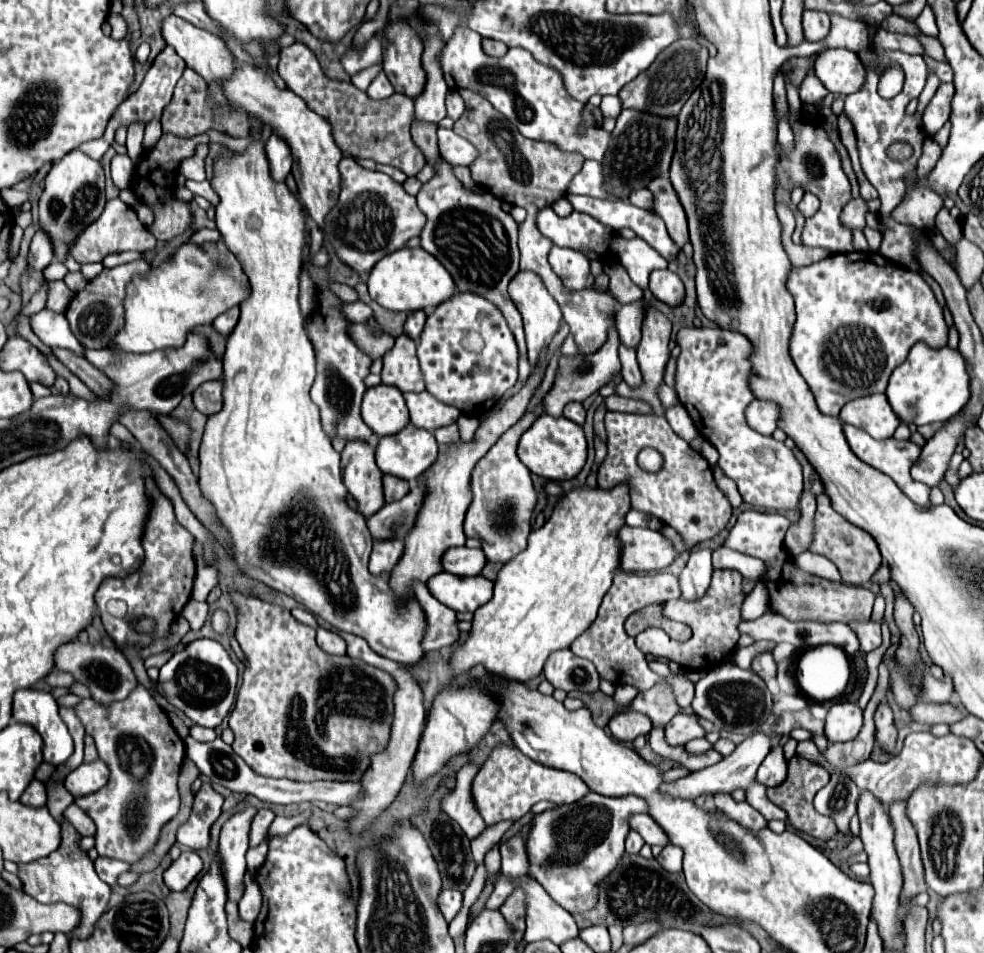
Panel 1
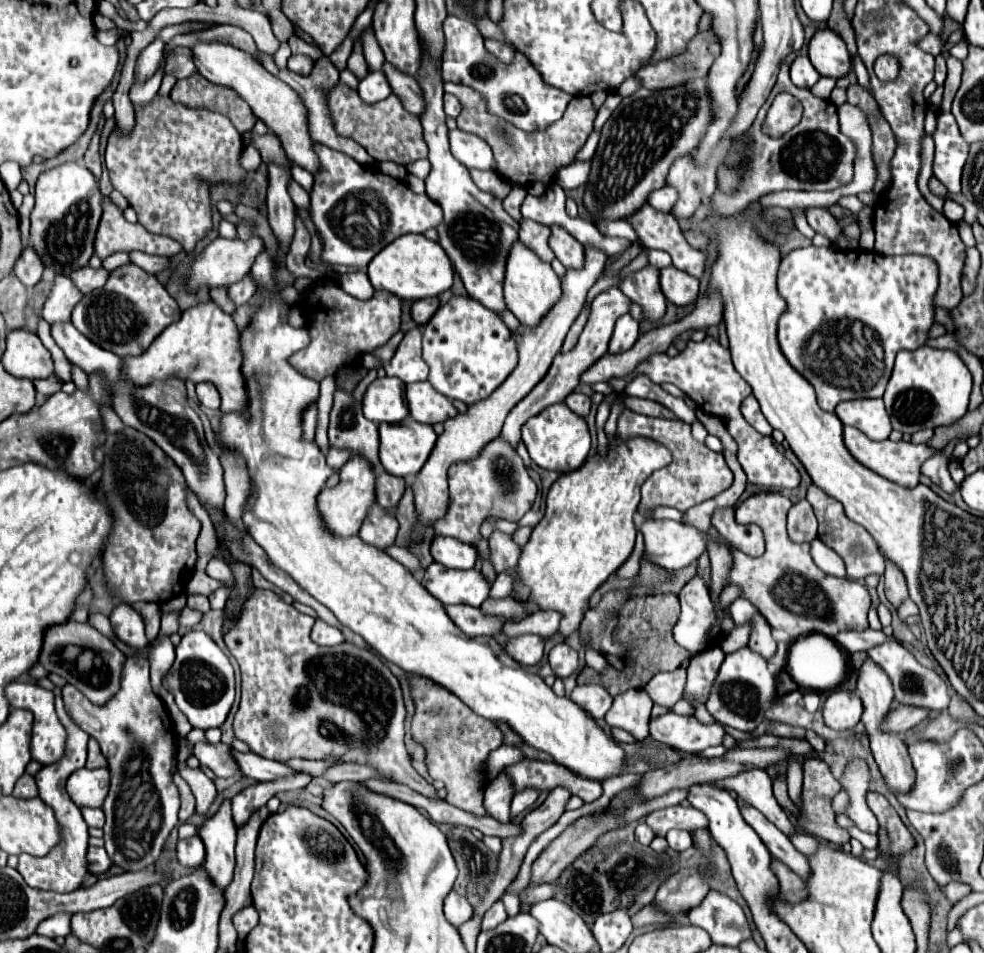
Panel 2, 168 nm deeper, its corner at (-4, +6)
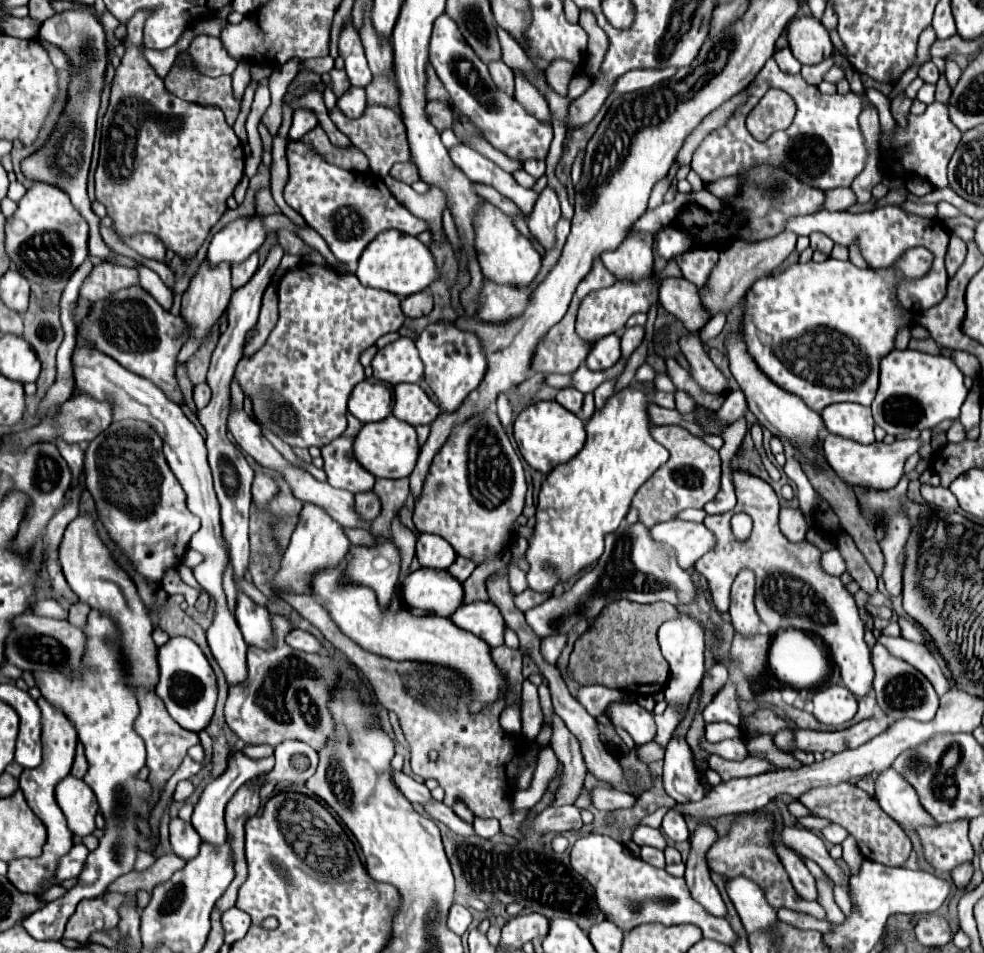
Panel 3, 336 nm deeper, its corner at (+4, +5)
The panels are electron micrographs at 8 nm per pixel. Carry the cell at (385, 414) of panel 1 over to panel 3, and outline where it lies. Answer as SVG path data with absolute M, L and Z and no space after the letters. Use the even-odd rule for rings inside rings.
M365 378L359 382L349 396L349 412L363 424L387 418L391 414L391 404L391 390L375 378Z

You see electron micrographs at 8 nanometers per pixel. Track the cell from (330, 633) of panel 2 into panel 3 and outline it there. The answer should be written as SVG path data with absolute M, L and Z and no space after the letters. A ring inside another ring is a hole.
M291 630L287 634L285 642L291 648L301 650L301 652L319 652L319 648L321 648L321 642L315 636L311 636L309 632L305 632L305 630Z

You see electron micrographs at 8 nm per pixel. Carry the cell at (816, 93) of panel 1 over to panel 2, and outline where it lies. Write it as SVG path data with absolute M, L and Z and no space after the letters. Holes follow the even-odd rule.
M797 57L797 59L791 63L791 81L793 81L797 87L811 89L819 79L821 79L821 75L815 71L815 67L813 67L811 61L809 61L809 57Z

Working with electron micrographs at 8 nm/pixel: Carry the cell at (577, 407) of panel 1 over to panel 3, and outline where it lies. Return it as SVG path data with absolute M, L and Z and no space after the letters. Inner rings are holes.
M561 388L559 394L557 394L557 402L567 408L569 412L577 414L581 410L581 404L583 404L583 394L575 388Z

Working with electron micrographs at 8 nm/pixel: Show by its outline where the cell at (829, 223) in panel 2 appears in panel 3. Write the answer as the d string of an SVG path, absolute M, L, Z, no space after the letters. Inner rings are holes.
M815 232L815 234L811 234L809 236L811 238L811 248L813 250L819 250L819 252L823 252L823 254L831 254L831 248L833 248L833 242L825 236L825 234L819 234L819 232Z

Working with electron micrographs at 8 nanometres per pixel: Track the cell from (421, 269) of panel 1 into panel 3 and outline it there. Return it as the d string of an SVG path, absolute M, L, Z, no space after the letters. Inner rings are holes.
M383 230L367 244L367 250L363 250L355 276L363 286L387 290L399 298L407 298L419 290L425 290L439 276L439 270L429 248L415 236L399 234L397 230Z

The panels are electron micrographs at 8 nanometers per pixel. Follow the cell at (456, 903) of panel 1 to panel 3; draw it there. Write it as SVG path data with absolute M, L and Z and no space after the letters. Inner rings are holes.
M453 904L451 910L449 910L449 920L447 920L447 924L449 924L449 928L451 928L457 936L463 936L465 930L469 928L469 924L471 924L471 912L469 912L465 906L461 906L461 904Z

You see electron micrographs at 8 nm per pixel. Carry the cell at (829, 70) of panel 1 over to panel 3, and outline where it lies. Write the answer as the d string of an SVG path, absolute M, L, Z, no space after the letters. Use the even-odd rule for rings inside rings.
M813 16L791 20L787 26L787 40L793 56L801 64L819 64L833 50L829 32Z

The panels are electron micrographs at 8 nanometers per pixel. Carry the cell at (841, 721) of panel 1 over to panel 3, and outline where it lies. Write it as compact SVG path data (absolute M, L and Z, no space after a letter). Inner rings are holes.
M841 684L823 686L813 696L813 716L823 724L845 724L857 712L857 698Z

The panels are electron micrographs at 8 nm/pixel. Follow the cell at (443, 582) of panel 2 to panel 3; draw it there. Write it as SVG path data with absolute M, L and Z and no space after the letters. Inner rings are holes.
M419 568L419 570L407 574L407 576L401 580L399 594L401 594L403 606L405 606L411 614L415 614L415 616L435 614L435 616L445 616L445 618L449 618L449 616L461 606L463 586L461 586L461 582L455 580L447 570Z

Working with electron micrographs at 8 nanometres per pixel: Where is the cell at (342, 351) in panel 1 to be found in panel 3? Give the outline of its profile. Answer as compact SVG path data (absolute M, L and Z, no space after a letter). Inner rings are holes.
M341 436L335 442L321 448L327 482L333 488L343 488L353 494L369 492L375 484L375 476L367 474L367 470L361 470L359 462L355 462L353 458L351 446L353 446L353 438Z

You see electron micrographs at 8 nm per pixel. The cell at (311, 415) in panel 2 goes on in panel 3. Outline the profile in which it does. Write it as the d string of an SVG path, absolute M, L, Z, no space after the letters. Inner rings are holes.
M299 264L289 268L277 286L277 294L279 322L261 350L239 360L235 380L251 400L253 418L259 426L271 430L291 448L321 448L339 438L347 428L349 394L361 380L365 380L359 362L361 352L373 346L383 334L397 332L405 322L405 314L399 306L399 298L393 294L365 288L355 274L339 274L335 268L319 264Z

